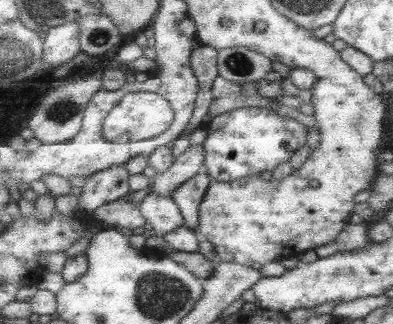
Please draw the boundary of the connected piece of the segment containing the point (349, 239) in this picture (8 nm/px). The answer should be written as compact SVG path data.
M348 222L348 226L340 232L340 236L336 236L336 240L332 240L330 244L316 248L316 254L318 257L327 257L338 252L360 250L360 248L372 243L372 240L368 237L368 230L366 224L351 224Z

